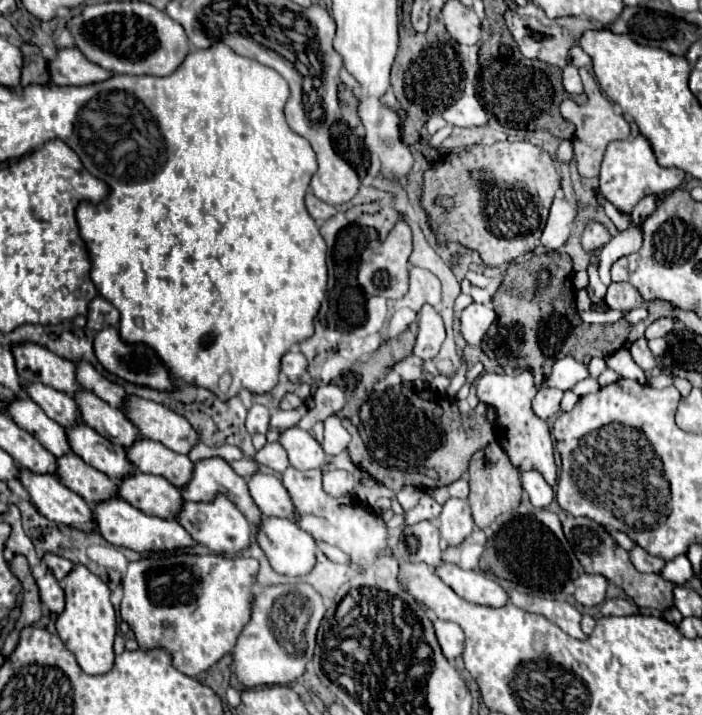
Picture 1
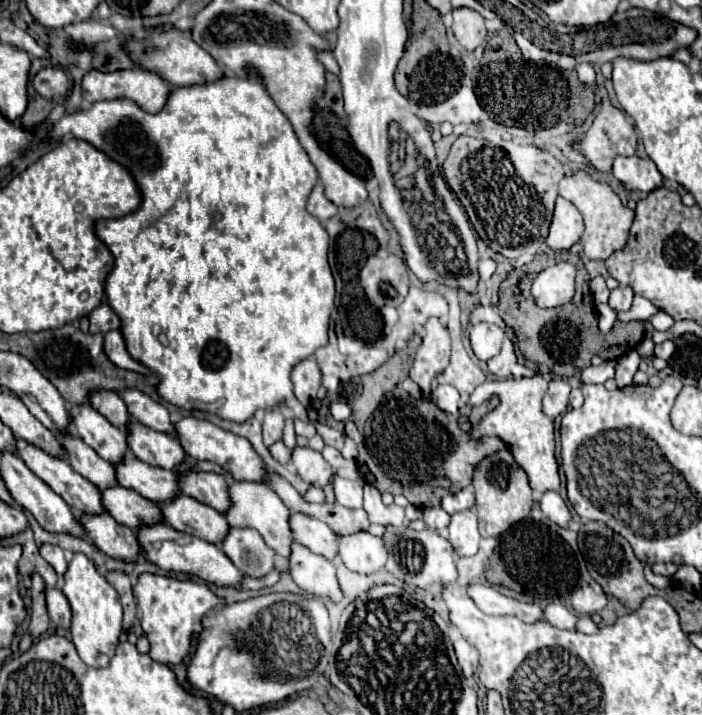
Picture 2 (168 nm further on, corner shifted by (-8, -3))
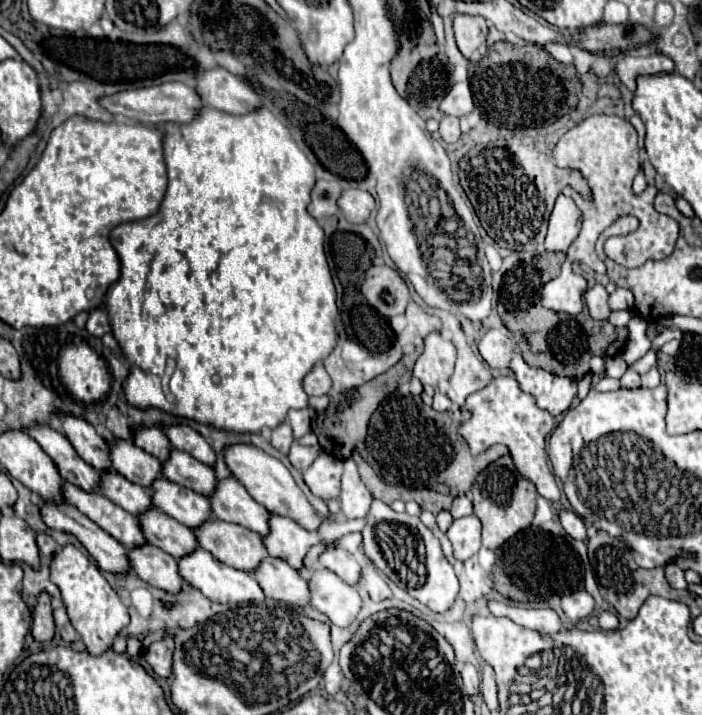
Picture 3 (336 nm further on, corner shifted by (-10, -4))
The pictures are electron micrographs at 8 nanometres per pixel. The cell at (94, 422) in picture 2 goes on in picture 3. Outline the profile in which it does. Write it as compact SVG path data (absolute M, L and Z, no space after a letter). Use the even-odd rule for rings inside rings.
M113 439L109 441L109 449L113 469L131 483L137 483L147 489L153 485L155 479L161 477L161 461L143 451L141 447L135 447L135 443Z

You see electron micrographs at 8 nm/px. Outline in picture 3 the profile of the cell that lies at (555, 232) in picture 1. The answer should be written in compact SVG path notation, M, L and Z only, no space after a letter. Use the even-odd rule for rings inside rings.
M559 195L549 217L549 229L545 237L547 251L567 251L573 239L579 235L581 211L571 197Z

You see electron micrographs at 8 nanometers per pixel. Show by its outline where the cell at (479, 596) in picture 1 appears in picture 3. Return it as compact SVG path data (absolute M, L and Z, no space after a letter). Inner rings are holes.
M489 601L489 611L493 615L509 617L515 623L519 623L527 629L535 629L543 635L553 635L563 629L563 623L553 609L521 609L521 607L505 605L501 601Z

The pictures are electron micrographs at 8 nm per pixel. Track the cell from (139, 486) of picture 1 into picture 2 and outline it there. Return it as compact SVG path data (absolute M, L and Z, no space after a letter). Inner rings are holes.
M179 494L177 498L171 498L169 502L161 502L159 510L163 514L165 524L173 526L179 532L203 538L211 544L223 542L229 530L229 524L221 512L185 494Z

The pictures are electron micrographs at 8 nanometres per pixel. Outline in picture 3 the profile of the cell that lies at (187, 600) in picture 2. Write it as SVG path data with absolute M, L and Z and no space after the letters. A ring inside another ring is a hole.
M165 637L163 641L151 643L143 651L143 657L149 663L149 667L163 679L167 679L171 673L171 655L173 655L173 639L171 637Z

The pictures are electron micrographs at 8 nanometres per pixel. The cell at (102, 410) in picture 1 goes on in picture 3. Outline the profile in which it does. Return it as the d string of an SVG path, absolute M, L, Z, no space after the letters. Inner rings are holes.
M173 449L169 459L163 463L163 475L169 481L205 497L211 497L217 487L217 477L213 469L179 449Z

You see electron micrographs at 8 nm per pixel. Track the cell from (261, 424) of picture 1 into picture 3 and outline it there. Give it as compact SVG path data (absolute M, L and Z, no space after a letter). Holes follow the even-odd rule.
M283 421L279 427L273 429L273 439L271 439L271 445L275 449L279 449L283 455L289 453L291 445L295 443L295 437L293 437L293 431L291 431L291 425L289 421Z

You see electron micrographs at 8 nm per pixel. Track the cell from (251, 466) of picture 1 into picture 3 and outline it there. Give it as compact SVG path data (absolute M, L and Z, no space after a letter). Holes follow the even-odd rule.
M157 479L151 485L153 491L153 505L173 517L175 521L183 523L189 529L199 529L207 519L211 519L213 511L209 501L195 501L195 493L185 489L169 479Z

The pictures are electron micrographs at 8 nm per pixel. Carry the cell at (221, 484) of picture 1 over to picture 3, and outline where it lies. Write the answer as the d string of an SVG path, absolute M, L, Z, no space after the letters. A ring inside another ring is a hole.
M273 515L269 523L271 523L271 533L265 535L265 545L269 549L269 555L287 561L299 573L305 571L303 559L311 549L311 545L323 541L323 537L341 537L347 533L347 527L343 523L323 523L317 533L303 529L289 517Z

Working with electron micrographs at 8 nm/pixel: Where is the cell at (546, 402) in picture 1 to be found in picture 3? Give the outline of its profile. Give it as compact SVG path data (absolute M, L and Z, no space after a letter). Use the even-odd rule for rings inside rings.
M515 351L511 369L519 381L521 391L535 397L537 407L549 411L559 417L569 409L573 399L577 397L577 381L571 377L559 377L541 368L529 367L521 353Z

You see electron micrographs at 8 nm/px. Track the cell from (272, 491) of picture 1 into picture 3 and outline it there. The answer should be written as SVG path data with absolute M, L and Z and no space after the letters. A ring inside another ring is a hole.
M333 549L333 551L325 551L319 559L319 563L337 573L345 583L349 585L357 585L361 581L361 565L357 563L357 559L343 549Z

